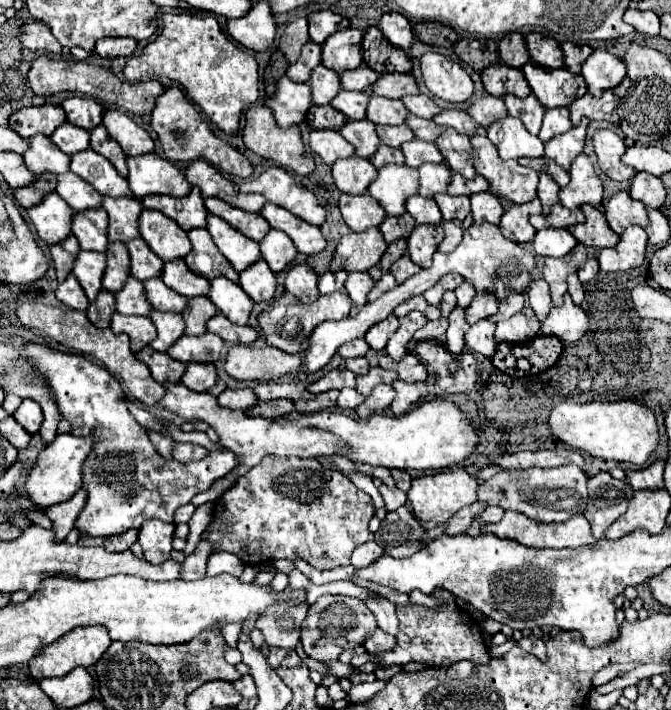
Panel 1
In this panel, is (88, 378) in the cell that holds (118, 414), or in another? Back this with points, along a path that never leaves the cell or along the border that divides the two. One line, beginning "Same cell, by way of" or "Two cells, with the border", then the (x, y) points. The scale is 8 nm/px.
Same cell, by way of (114, 410)

